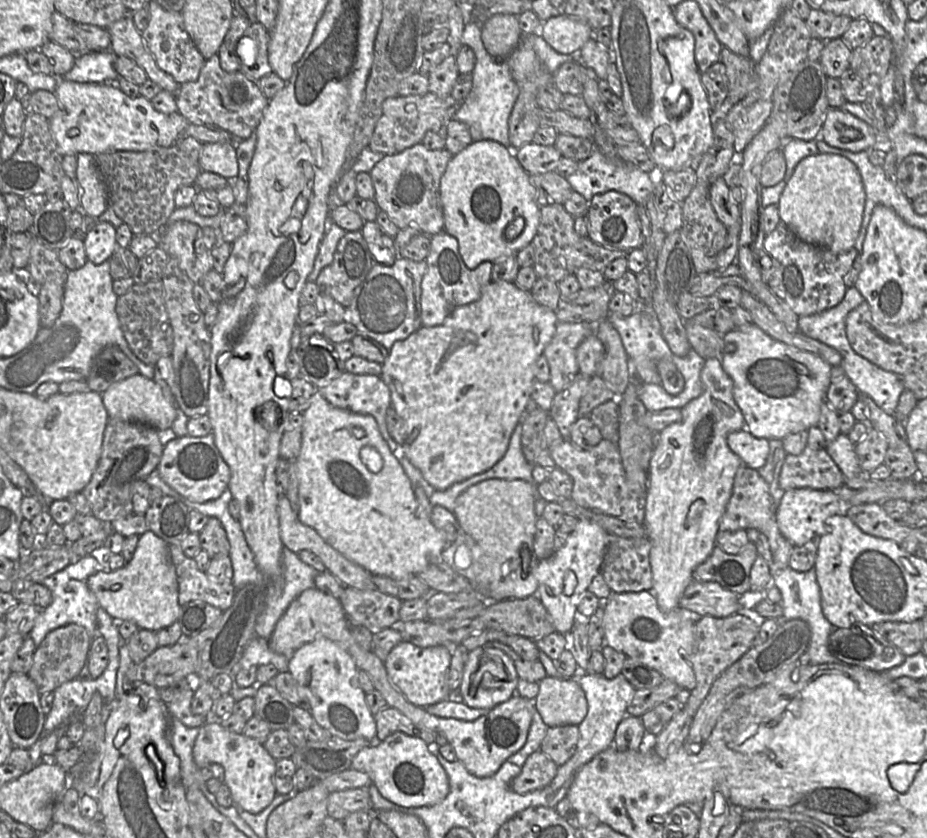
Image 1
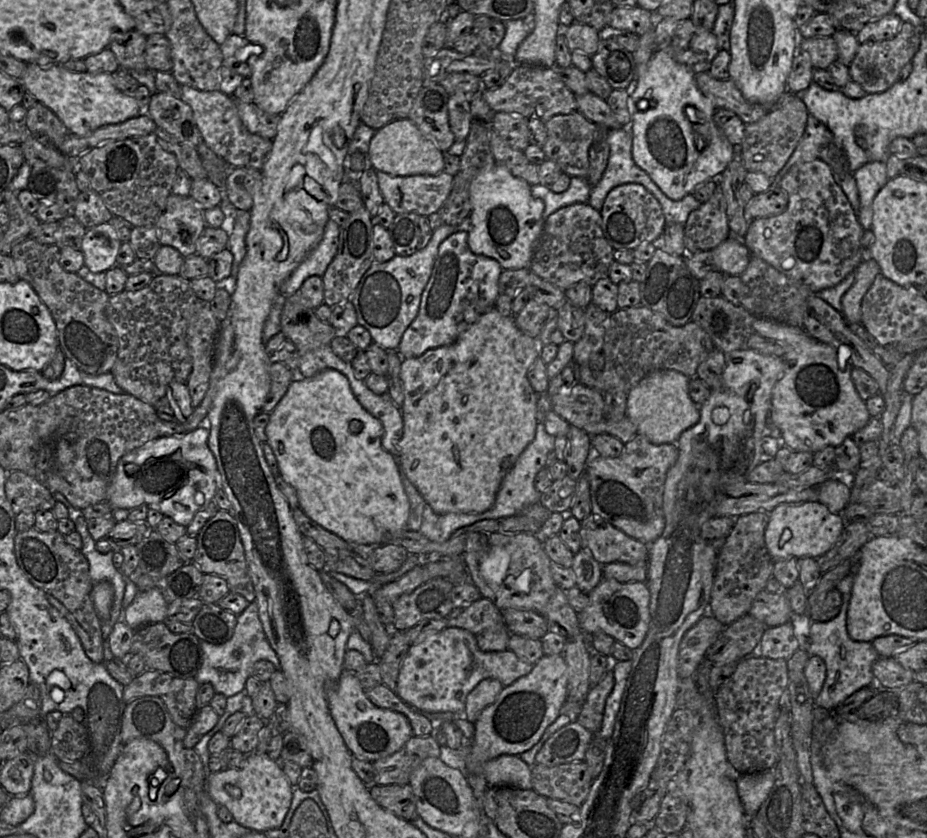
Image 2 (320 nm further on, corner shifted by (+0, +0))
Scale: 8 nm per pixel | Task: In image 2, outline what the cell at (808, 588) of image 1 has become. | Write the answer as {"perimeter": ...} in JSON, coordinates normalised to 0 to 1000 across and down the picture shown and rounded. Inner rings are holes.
{"perimeter":[[[920,669],[914,687],[903,697],[902,702],[908,710],[908,724],[905,733],[893,742],[874,742],[873,739],[868,739],[868,745],[861,755],[862,773],[868,776],[874,783],[886,784],[891,792],[891,810],[878,840],[892,847],[901,847],[927,822],[943,817],[941,794],[949,783],[940,766],[919,764],[913,751],[916,718],[926,679],[927,672]]]}

